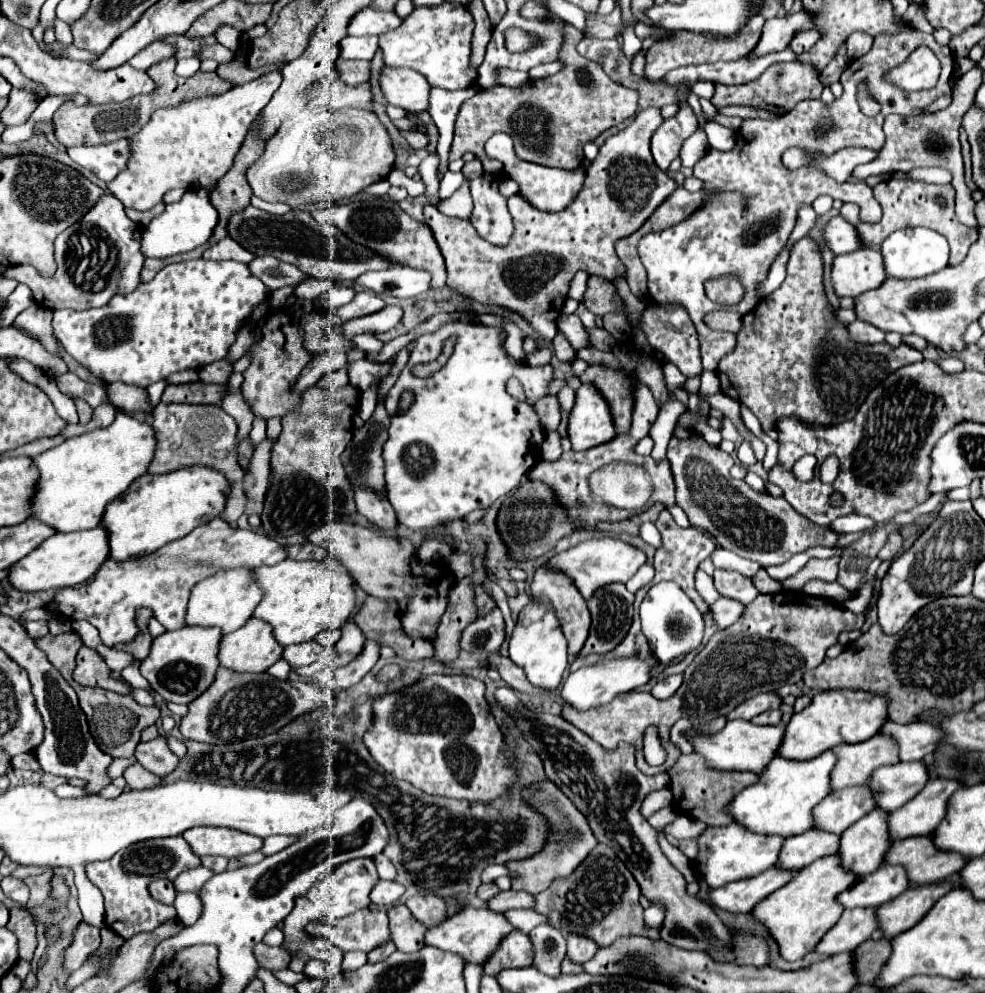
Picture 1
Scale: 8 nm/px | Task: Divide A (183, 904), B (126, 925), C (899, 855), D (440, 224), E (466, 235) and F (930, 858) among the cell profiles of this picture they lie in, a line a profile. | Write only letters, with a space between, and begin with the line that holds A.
A
B
C F
D E

